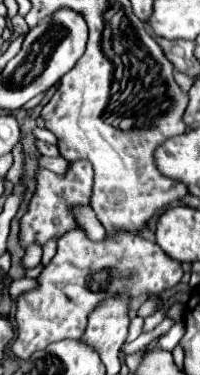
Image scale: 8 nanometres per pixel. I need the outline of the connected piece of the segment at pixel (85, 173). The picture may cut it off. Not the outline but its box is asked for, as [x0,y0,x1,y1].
[19,162,93,248]

